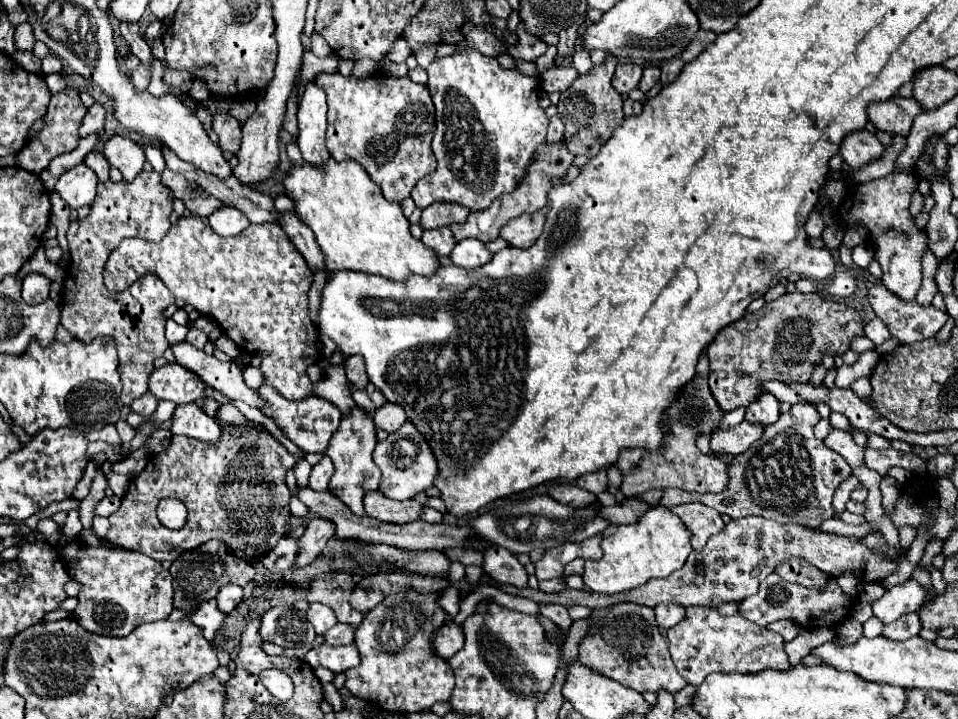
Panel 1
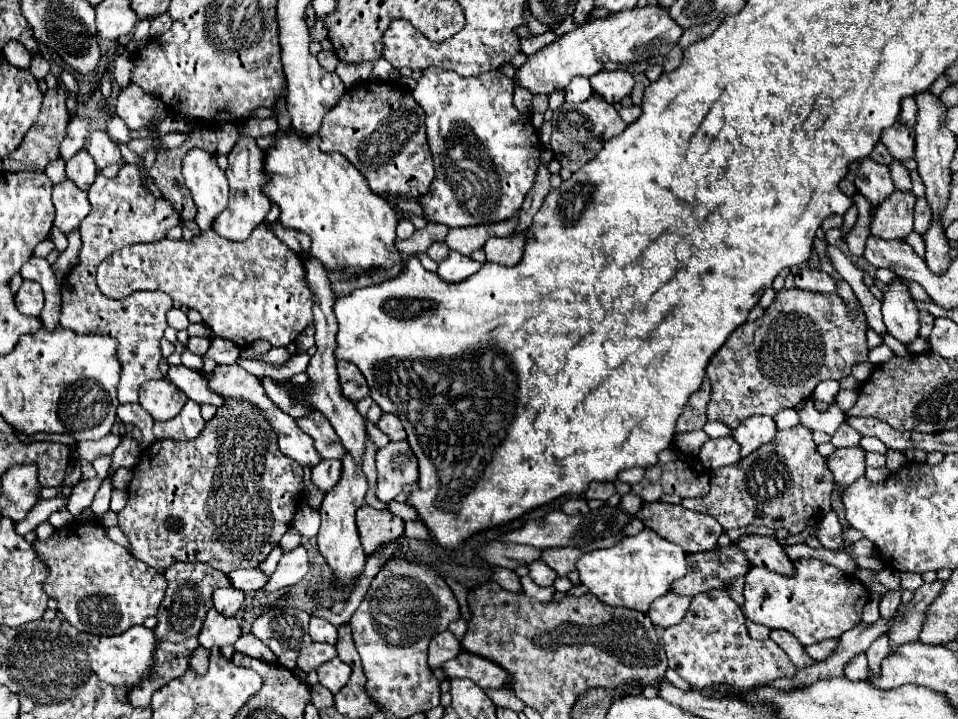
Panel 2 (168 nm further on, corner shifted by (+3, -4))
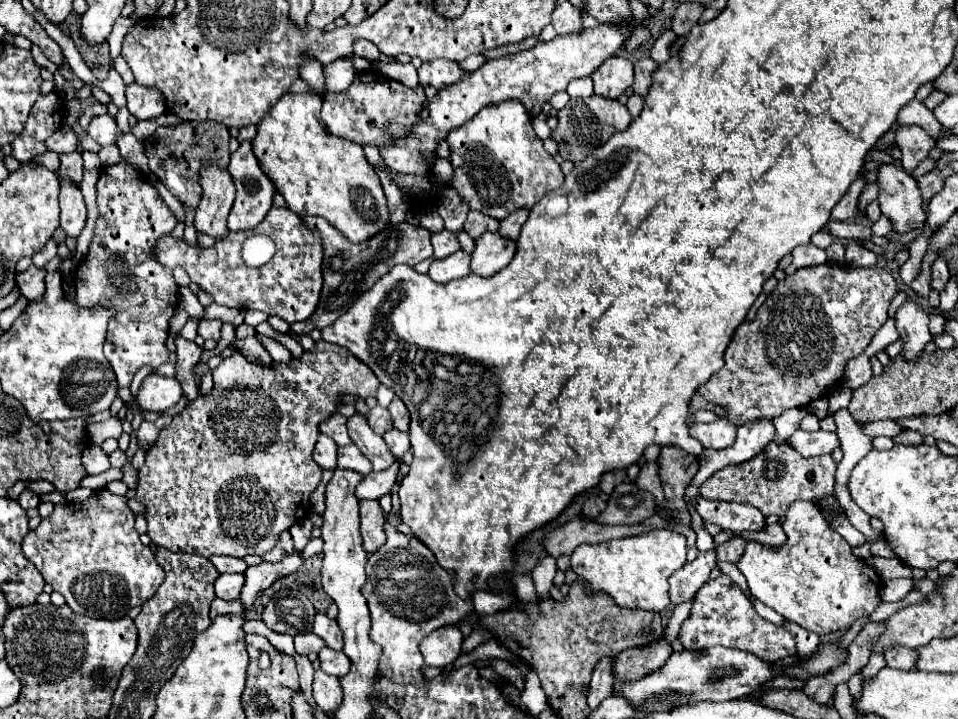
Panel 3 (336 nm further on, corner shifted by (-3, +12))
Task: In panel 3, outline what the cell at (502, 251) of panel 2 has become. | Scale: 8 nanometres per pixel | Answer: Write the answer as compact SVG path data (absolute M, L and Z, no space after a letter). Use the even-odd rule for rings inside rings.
M486 232L476 240L470 272L478 276L492 276L512 262L514 252L516 240L504 240L500 232Z

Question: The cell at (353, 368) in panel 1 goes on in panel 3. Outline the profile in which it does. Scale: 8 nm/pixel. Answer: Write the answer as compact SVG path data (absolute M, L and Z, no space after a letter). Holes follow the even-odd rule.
M318 340L314 350L304 352L304 356L300 360L294 358L290 364L274 364L272 370L252 364L244 356L234 354L230 358L224 358L220 362L220 366L212 370L212 376L214 376L212 392L208 396L198 396L198 400L194 400L180 414L176 414L174 420L170 422L170 426L160 430L158 440L146 452L146 462L138 470L136 500L146 506L148 536L156 548L166 548L172 552L200 554L206 558L216 556L216 554L236 556L236 558L244 558L248 554L262 556L274 548L282 530L288 530L292 524L296 524L298 520L306 518L306 514L310 514L310 494L320 484L320 478L322 478L322 468L318 468L318 464L312 460L312 450L314 450L314 444L316 444L318 432L320 432L318 424L336 412L336 402L340 400L340 394L358 394L360 398L368 398L368 396L376 396L376 388L380 384L378 384L378 380L374 380L374 372L370 372L370 368L366 368L366 364L362 364L356 356L350 356L350 352L346 352L346 348L338 348L336 344L328 344L324 340Z

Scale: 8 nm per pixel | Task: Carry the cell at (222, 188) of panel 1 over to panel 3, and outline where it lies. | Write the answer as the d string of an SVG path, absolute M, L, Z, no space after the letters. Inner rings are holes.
M306 216L304 224L322 236L324 286L322 286L322 296L320 296L316 314L310 316L310 320L306 320L306 322L298 322L298 324L290 326L290 330L296 334L310 334L310 328L322 330L322 328L334 324L334 320L338 316L342 316L342 312L346 312L346 308L350 308L350 304L354 304L354 300L358 300L358 296L362 296L362 292L366 292L378 278L382 278L386 272L390 272L396 264L416 266L418 262L432 256L432 244L430 244L432 234L424 226L414 226L408 222L390 224L384 232L376 234L372 240L362 242L362 244L350 244L338 230L334 230L320 216Z

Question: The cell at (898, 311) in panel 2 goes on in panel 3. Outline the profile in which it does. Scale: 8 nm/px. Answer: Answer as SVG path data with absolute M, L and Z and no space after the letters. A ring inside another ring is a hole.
M906 300L896 310L896 328L904 340L902 356L906 360L916 360L922 354L924 346L932 340L928 332L928 312L914 300Z

